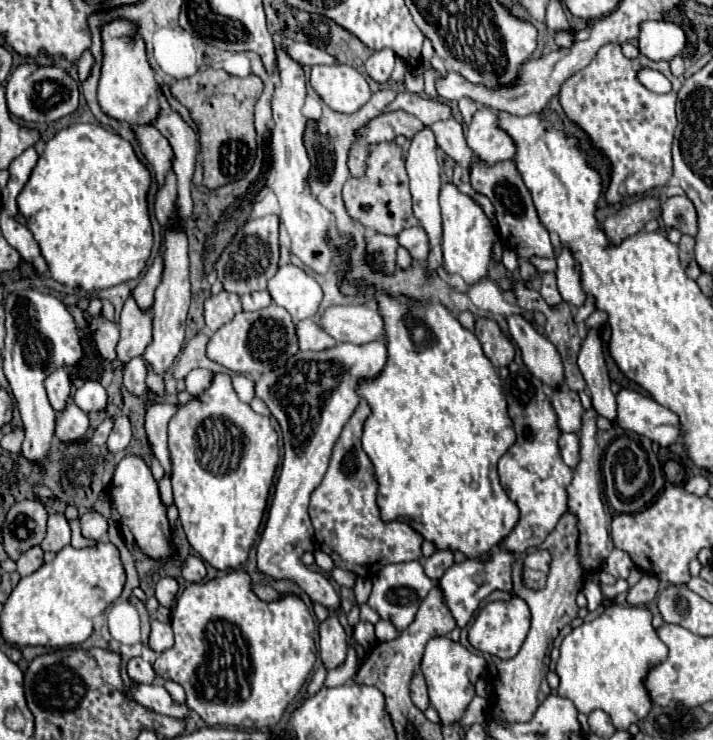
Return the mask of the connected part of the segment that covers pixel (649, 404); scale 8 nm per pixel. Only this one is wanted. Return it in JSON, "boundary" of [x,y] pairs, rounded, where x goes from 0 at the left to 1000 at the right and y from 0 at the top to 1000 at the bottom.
{"boundary":[[[870,527],[864,535],[867,562],[864,573],[875,581],[892,584],[898,589],[937,603],[951,597],[951,562],[937,551],[926,549],[914,538],[900,535],[889,527]]]}

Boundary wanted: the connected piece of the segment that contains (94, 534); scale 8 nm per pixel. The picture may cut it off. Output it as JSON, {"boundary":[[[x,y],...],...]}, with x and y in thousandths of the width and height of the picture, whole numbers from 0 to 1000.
{"boundary":[[[123,689],[121,695],[115,695],[109,700],[112,711],[115,711],[115,724],[118,727],[129,727],[129,730],[140,730],[149,719],[151,719],[151,703],[132,689]]]}

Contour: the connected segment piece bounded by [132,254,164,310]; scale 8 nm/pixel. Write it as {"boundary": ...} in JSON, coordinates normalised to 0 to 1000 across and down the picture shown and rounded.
{"boundary":[[[222,343],[216,357],[208,362],[205,373],[196,378],[196,384],[185,392],[185,400],[191,403],[191,408],[196,411],[199,419],[210,419],[213,416],[213,405],[216,405],[216,389],[224,384],[224,373],[227,373],[227,346]]]}

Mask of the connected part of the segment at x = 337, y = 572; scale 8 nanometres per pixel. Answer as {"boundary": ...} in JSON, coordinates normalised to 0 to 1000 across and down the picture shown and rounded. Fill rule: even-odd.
{"boundary":[[[468,768],[466,770],[466,781],[477,789],[477,792],[488,792],[488,795],[494,795],[496,792],[496,786],[499,786],[499,776],[496,773],[491,773],[491,770],[480,770],[480,768]]]}

